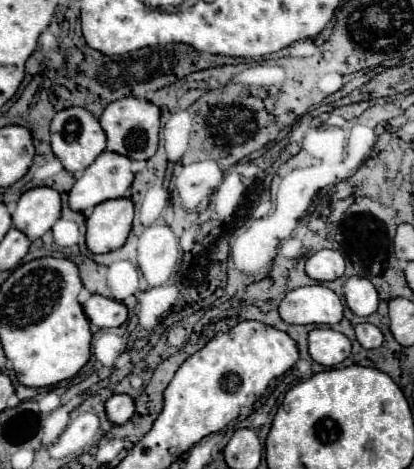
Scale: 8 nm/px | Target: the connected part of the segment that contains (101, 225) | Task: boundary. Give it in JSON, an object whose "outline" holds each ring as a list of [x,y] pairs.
{"outline":[[[130,199],[104,201],[86,219],[86,247],[92,253],[108,253],[124,245],[132,229],[134,205]]]}

